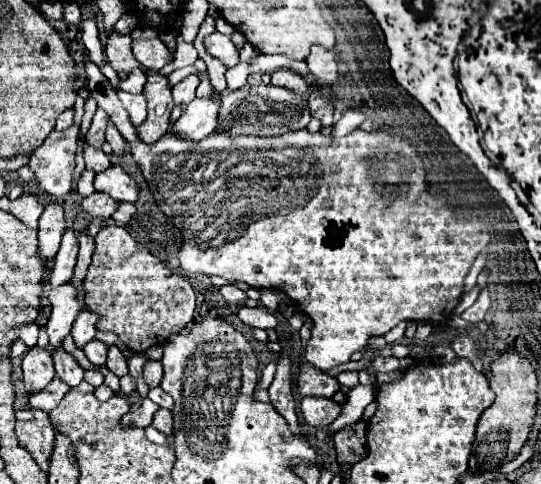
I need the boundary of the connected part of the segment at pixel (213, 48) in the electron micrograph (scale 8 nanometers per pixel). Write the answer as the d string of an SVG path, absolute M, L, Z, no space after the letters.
M214 32L206 36L204 46L210 56L218 58L226 68L234 68L238 64L238 48L232 44L232 40L220 32Z

